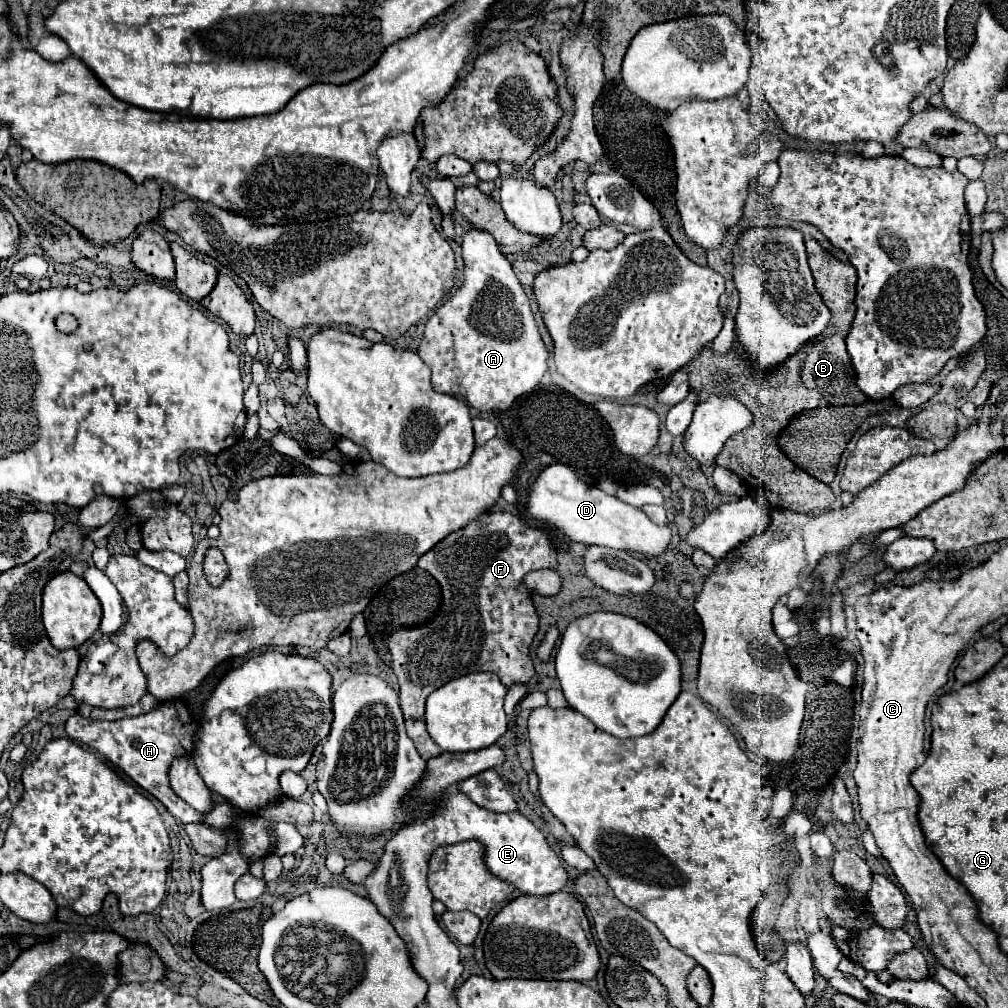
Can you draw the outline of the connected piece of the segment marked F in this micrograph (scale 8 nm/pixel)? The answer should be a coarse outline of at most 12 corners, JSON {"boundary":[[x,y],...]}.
{"boundary":[[481,514],[419,558],[441,612],[389,652],[407,734],[441,754],[425,700],[483,670],[531,680],[539,618],[521,580],[547,534]]}

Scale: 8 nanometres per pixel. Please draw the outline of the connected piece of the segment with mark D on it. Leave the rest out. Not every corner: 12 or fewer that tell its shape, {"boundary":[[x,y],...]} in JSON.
{"boundary":[[565,464],[537,474],[523,516],[571,542],[665,552],[655,526]]}

